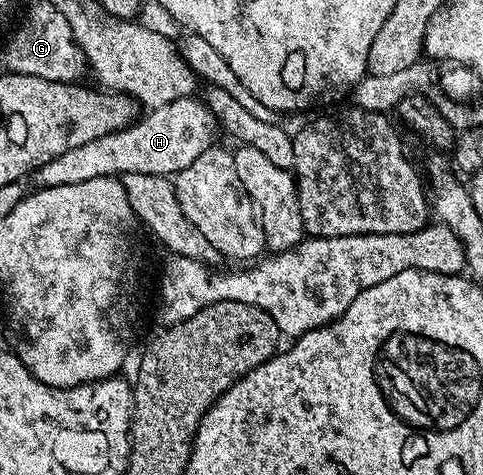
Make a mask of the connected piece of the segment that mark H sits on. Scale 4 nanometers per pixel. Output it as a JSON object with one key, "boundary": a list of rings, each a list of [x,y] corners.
{"boundary":[[[196,97],[176,99],[163,107],[143,112],[126,129],[92,139],[92,143],[84,143],[84,147],[72,147],[72,151],[64,151],[64,155],[56,155],[56,159],[39,165],[32,174],[33,184],[47,189],[128,173],[170,177],[210,149],[215,142],[215,133],[218,133],[217,119],[203,100]]]}

